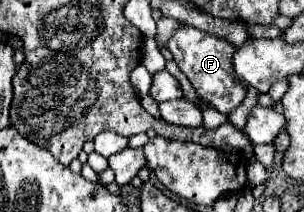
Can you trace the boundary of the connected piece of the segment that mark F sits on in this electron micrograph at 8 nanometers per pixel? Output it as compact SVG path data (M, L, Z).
M179 25L175 29L175 33L169 37L167 47L173 53L173 59L175 59L177 67L181 69L181 73L187 75L187 79L191 81L191 85L197 91L199 97L203 97L217 111L227 113L227 115L237 105L241 105L247 91L233 79L233 61L231 59L233 59L233 53L235 53L235 45L231 45L229 41L219 39L211 33L203 33L195 27Z

